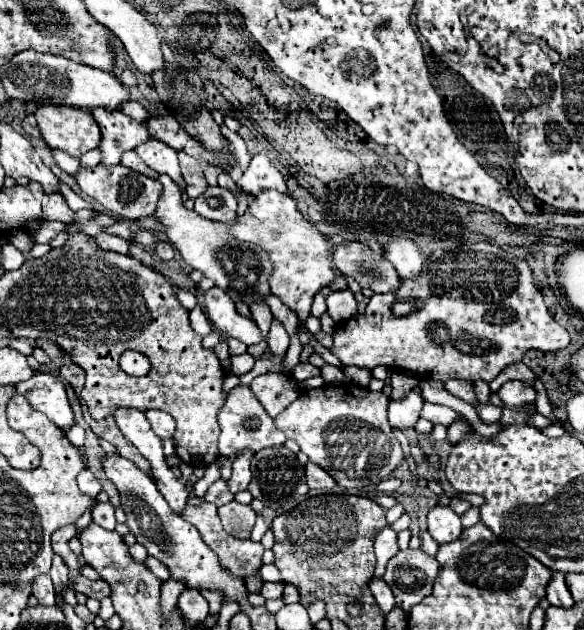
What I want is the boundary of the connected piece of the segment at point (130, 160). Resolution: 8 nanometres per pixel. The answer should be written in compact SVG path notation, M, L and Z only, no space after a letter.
M128 151L128 153L124 153L124 157L122 157L122 161L120 161L124 167L130 167L130 169L134 169L134 171L138 171L138 173L142 173L142 175L146 175L146 177L150 177L150 179L158 179L158 173L154 171L154 169L150 169L146 163L142 163L140 161L140 157L134 153L134 151Z

